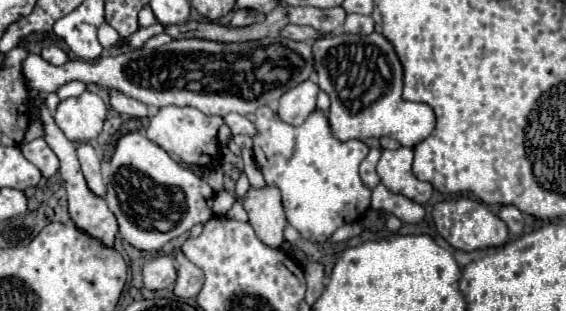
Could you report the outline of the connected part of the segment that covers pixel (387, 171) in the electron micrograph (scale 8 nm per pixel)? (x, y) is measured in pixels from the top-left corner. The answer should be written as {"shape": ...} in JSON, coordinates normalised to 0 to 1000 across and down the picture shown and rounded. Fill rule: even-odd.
{"shape":[[[724,476],[675,482],[675,508],[664,534],[664,553],[686,611],[710,624],[739,656],[756,650],[763,630],[763,592],[742,585],[728,559],[728,482]]]}

